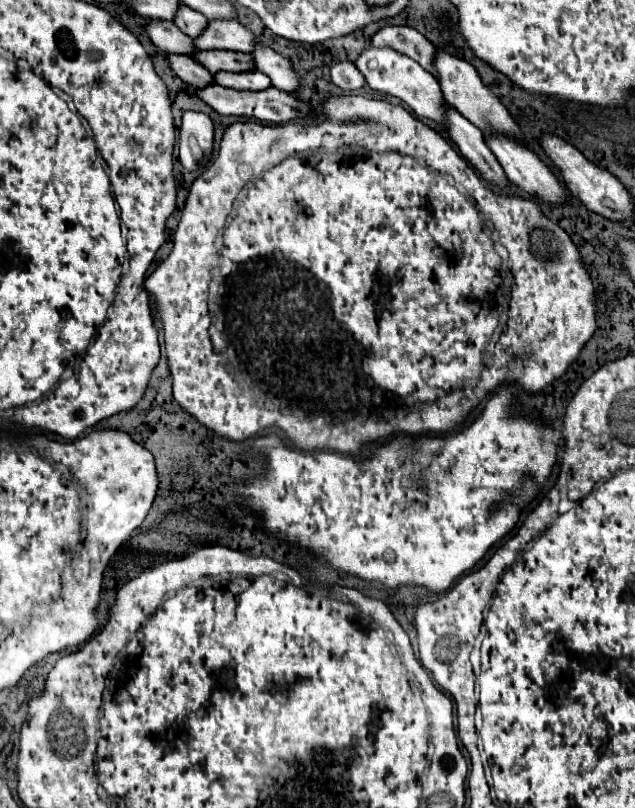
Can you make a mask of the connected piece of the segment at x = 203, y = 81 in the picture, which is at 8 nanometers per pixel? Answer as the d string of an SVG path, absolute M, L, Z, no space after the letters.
M172 54L172 56L168 56L168 62L170 62L172 70L176 72L176 76L194 88L204 88L214 82L212 74L202 64L196 64L196 60L192 60L190 56Z

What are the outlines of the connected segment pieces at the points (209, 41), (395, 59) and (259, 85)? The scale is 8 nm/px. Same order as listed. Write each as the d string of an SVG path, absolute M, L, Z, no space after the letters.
M212 20L206 32L194 38L194 42L202 50L234 50L246 54L252 54L252 48L258 44L254 34L238 20Z
M366 48L358 60L354 62L356 68L364 74L366 84L372 90L390 94L394 98L400 98L404 104L408 104L414 114L418 118L428 118L436 124L440 124L444 130L448 130L448 120L446 120L446 112L442 110L446 106L446 100L440 92L440 84L436 82L436 78L432 78L432 74L428 74L420 64L416 64L412 58L394 52L392 48Z
M258 70L240 72L240 74L218 72L218 74L214 74L214 80L216 80L216 84L220 84L224 88L234 88L234 90L266 90L272 86L268 76L264 76Z

